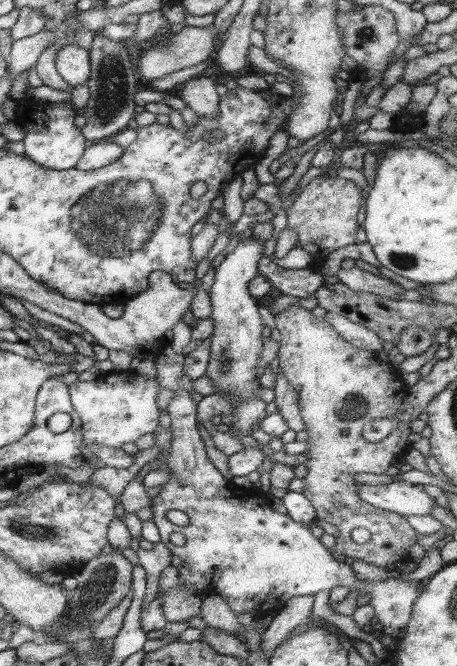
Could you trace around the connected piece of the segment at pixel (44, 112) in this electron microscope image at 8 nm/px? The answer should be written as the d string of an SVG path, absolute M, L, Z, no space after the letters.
M23 98L21 104L29 106L31 114L29 114L29 122L21 124L21 128L25 130L25 136L19 140L23 144L23 156L27 156L29 160L37 162L43 168L49 170L69 170L75 168L75 164L79 162L79 158L85 152L85 136L83 132L75 126L75 116L77 116L77 108L71 102L65 102L63 106L51 104L51 102L41 102L41 100L33 100L33 98Z

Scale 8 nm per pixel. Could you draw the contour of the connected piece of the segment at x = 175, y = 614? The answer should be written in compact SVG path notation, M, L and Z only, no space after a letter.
M171 590L165 596L163 612L169 622L185 622L189 618L199 616L203 596L193 596L187 590Z

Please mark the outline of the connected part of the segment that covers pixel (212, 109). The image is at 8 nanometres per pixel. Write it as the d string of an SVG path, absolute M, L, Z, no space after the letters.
M191 78L179 92L181 100L185 102L187 108L195 110L199 118L217 118L221 112L221 98L215 92L215 80L211 78Z

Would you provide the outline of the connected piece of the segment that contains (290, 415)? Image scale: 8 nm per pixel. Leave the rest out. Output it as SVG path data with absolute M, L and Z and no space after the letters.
M279 374L275 380L275 400L273 404L277 406L277 412L283 416L283 420L287 422L289 430L305 430L305 422L301 416L301 408L299 408L299 394L295 392L293 386L289 386L285 382L285 378Z

